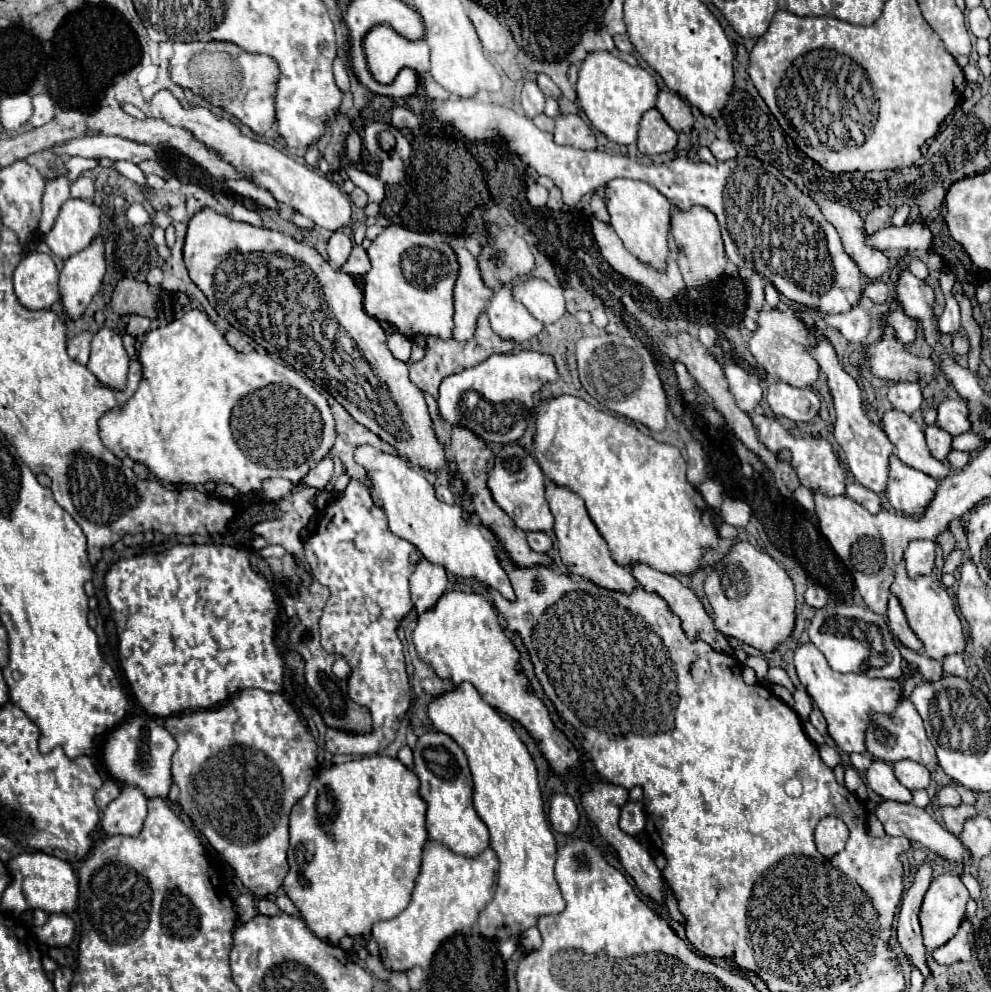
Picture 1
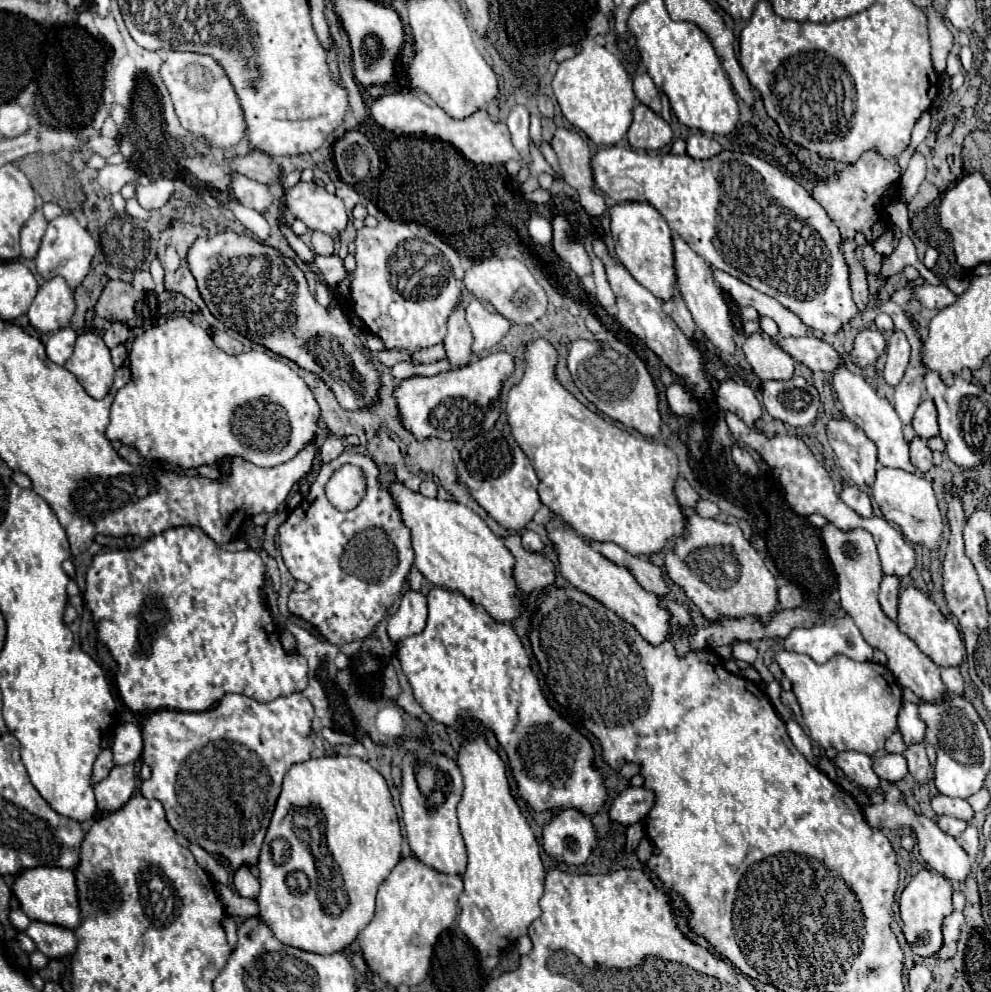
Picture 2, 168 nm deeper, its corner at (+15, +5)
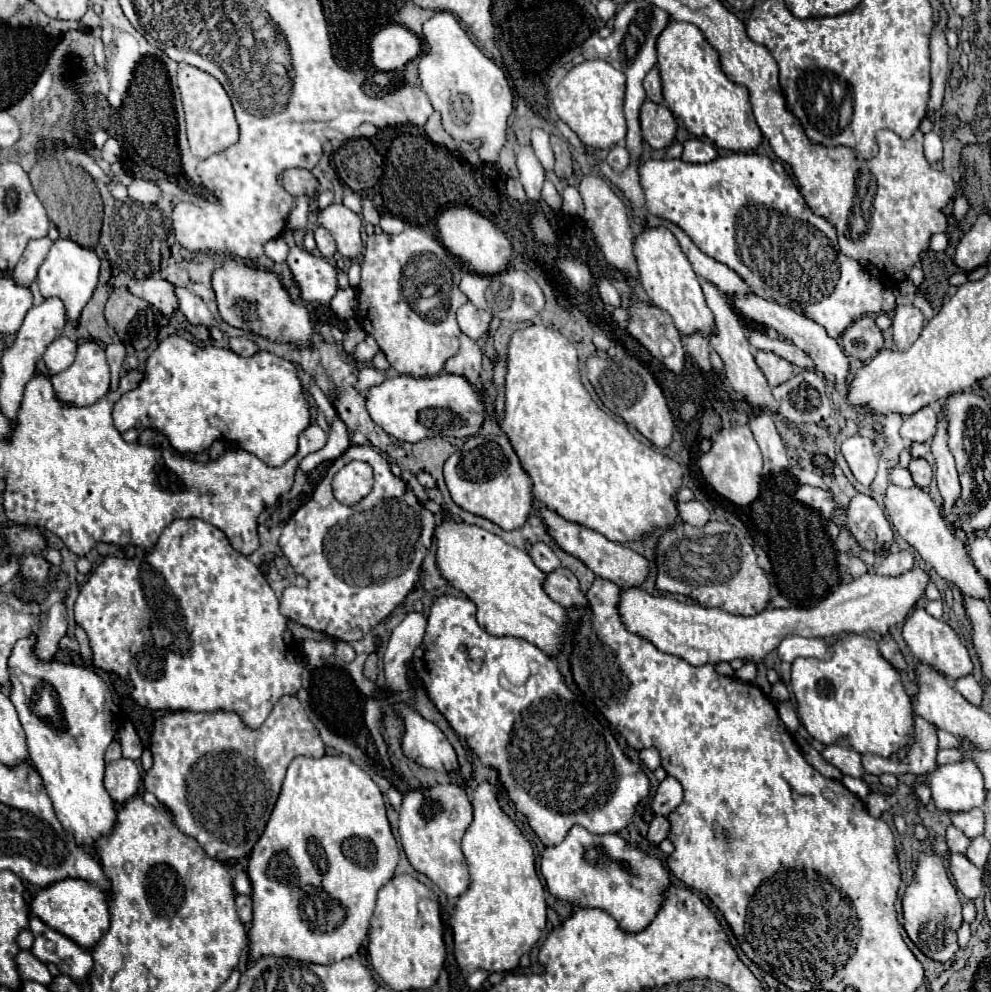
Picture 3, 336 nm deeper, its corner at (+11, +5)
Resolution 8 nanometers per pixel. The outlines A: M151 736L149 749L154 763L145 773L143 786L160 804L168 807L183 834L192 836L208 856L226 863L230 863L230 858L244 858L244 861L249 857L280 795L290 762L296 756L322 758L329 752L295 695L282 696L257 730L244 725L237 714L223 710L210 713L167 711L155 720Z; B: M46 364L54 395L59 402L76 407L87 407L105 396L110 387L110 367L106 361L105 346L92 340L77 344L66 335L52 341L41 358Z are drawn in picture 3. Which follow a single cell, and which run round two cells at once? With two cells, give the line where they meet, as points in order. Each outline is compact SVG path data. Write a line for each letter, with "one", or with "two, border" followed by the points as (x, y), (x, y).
A: one
B: two, border (78, 344), (73, 361), (65, 369), (50, 377)

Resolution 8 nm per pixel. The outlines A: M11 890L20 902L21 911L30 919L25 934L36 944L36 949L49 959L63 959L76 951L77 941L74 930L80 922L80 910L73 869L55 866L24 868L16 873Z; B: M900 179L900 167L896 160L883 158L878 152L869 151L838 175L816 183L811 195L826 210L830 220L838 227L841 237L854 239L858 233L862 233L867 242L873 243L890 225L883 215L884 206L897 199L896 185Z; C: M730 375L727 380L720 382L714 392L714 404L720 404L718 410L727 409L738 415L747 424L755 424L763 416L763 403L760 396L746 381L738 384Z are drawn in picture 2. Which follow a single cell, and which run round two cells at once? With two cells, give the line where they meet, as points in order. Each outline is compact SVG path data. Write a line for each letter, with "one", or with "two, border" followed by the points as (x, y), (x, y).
A: two, border (30, 921), (38, 920), (56, 923), (72, 931)
B: one
C: one

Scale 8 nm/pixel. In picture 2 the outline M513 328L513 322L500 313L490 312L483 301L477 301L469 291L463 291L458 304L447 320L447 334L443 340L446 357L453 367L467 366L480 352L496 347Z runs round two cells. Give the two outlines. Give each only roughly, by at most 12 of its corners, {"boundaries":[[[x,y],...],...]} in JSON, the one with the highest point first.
{"boundaries":[[[463,291],[447,320],[443,340],[453,367],[474,359],[473,335],[465,307],[473,298]],[[476,297],[465,307],[472,354],[496,347],[513,322]]]}

